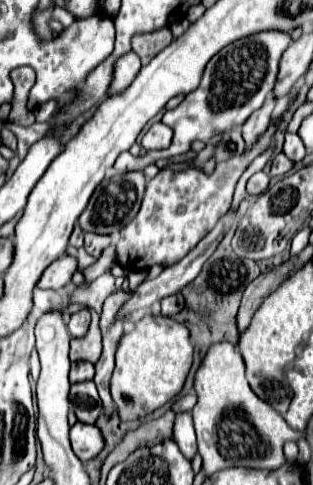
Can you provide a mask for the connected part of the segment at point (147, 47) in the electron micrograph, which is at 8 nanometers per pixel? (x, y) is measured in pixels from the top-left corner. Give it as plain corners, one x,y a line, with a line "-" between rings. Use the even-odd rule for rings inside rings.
162,27
162,31
152,31
150,35
134,35
132,47
134,53
140,57
142,65
148,65
154,55
158,55
170,41
172,41
172,31
170,27

